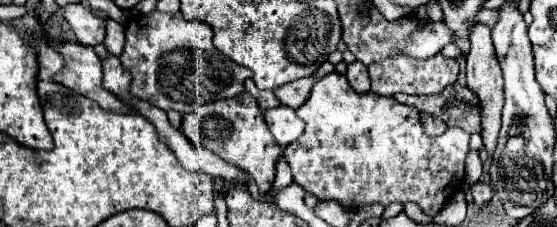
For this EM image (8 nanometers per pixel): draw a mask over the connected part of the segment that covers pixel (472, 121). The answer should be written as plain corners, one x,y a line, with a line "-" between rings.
455,82
437,96
395,94
395,98
421,112
435,114
435,118
447,122
447,126
463,128
469,134
481,134
481,106
477,94
469,86

